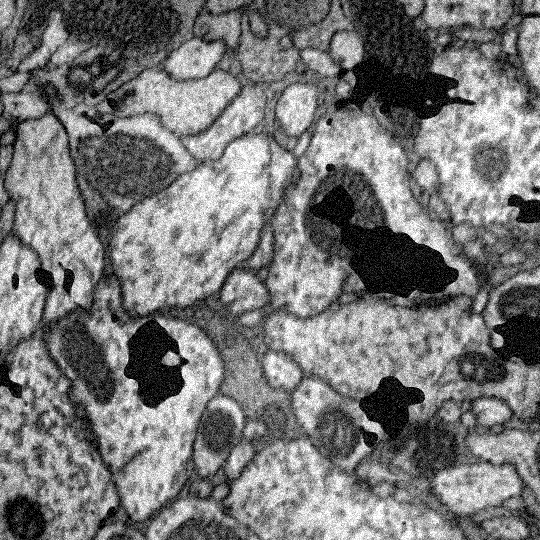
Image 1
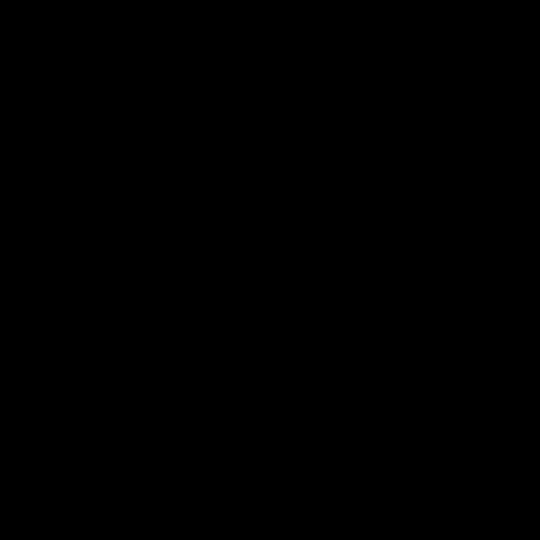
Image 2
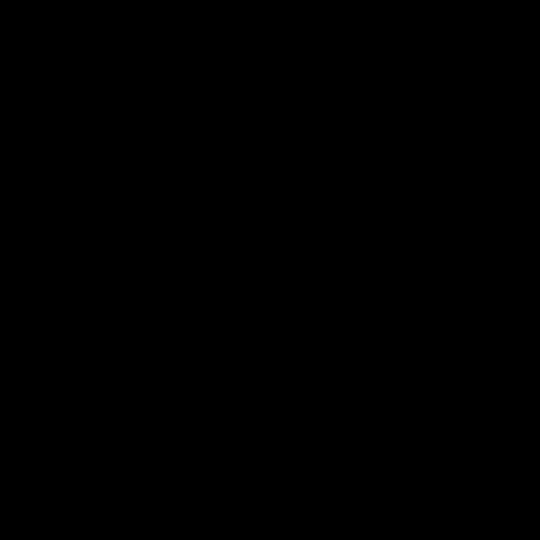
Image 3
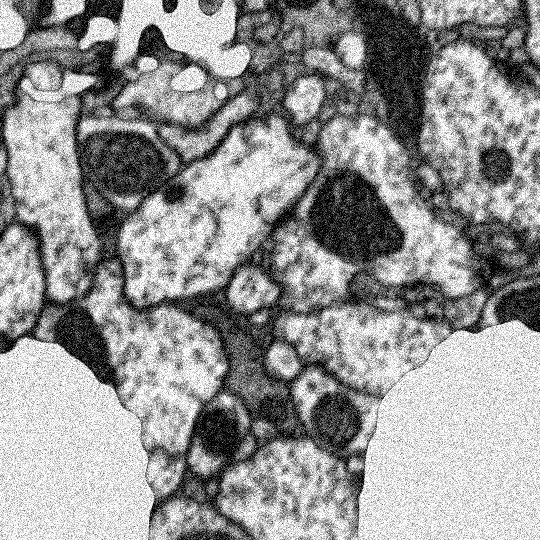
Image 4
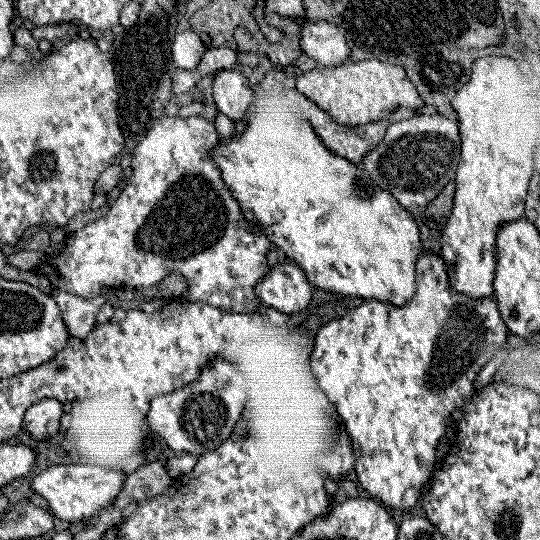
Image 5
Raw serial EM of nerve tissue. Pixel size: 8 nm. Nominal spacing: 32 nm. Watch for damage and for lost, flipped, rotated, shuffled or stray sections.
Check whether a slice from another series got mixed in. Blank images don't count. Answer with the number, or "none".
none

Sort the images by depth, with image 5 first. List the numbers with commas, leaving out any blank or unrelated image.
5, 4, 1

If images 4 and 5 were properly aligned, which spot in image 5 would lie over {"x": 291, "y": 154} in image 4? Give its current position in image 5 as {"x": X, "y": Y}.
{"x": 248, "y": 154}

